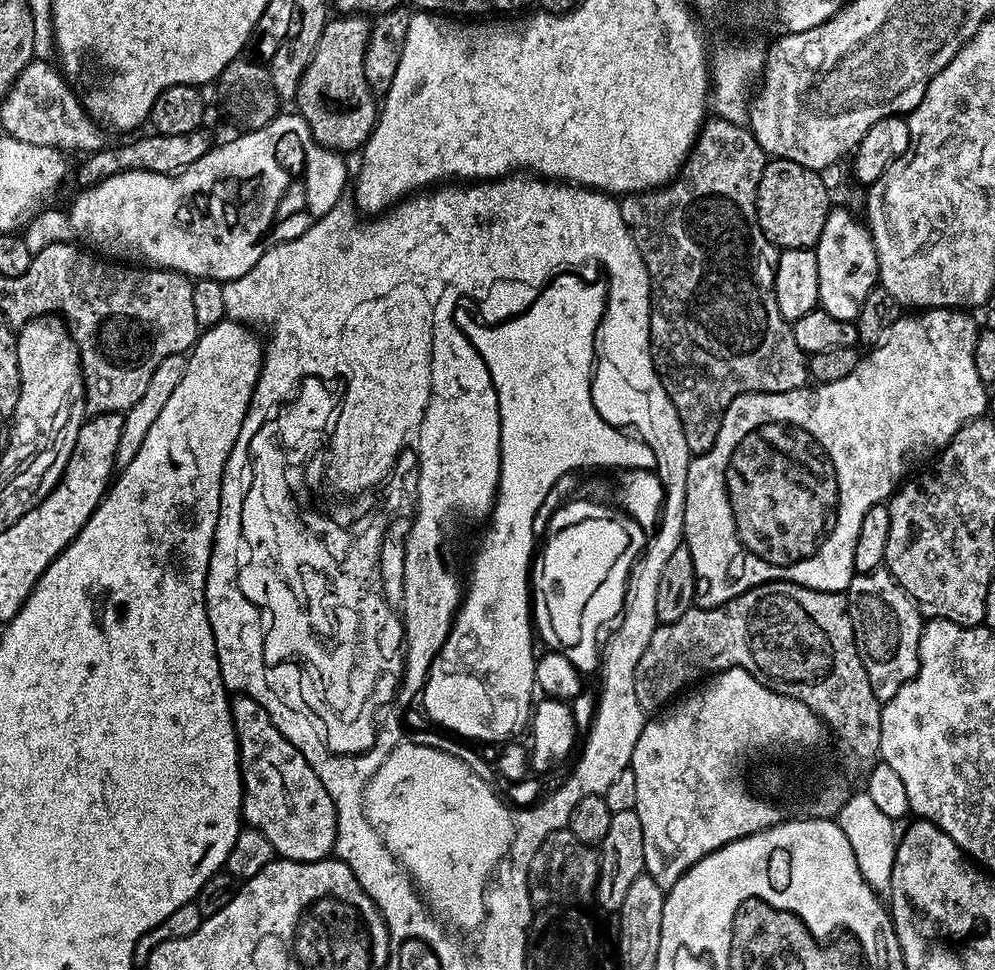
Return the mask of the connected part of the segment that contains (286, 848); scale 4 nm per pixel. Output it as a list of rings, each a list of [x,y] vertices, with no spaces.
[[[240,694],[232,700],[232,721],[234,722],[234,730],[236,731],[236,741],[240,747],[240,776],[244,779],[244,810],[242,820],[249,828],[257,828],[262,834],[266,834],[266,838],[270,838],[273,853],[282,860],[322,860],[325,859],[336,847],[336,806],[331,800],[331,795],[326,794],[326,786],[322,786],[322,782],[318,778],[318,774],[314,774],[314,770],[306,762],[306,758],[302,758],[300,749],[294,747],[287,738],[282,735],[274,726],[274,722],[270,718],[270,714],[262,707],[257,700],[249,696]]]

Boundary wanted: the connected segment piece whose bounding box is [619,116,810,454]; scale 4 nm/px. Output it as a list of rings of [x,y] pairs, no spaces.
[[[714,116],[701,125],[700,133],[677,179],[665,184],[662,188],[625,195],[619,201],[622,218],[625,219],[625,224],[638,246],[638,254],[642,254],[642,262],[648,267],[648,281],[652,291],[652,309],[648,315],[648,341],[652,351],[652,364],[656,367],[656,373],[660,376],[670,402],[674,402],[674,410],[678,410],[678,418],[682,422],[682,434],[686,434],[686,446],[692,454],[705,452],[710,450],[710,446],[714,446],[714,438],[718,438],[722,418],[735,397],[744,396],[750,392],[790,393],[805,387],[810,378],[808,356],[798,346],[798,342],[794,342],[791,323],[780,317],[778,298],[774,294],[774,274],[776,273],[774,261],[778,255],[778,249],[764,237],[756,217],[756,187],[767,161],[768,155],[762,150],[761,144],[758,143],[751,129]]]

